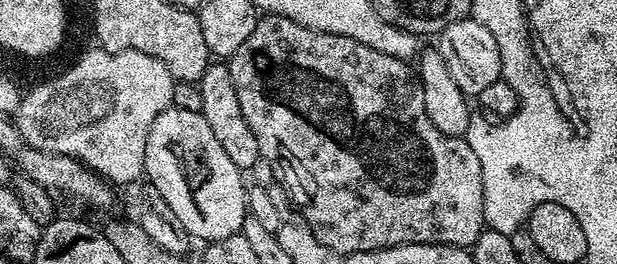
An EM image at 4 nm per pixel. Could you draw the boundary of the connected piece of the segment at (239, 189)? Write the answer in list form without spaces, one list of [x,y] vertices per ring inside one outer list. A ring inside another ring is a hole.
[[[173,106],[154,118],[146,138],[143,175],[166,198],[166,206],[173,208],[189,237],[197,236],[203,242],[230,238],[243,229],[244,220],[250,215],[245,173],[222,150],[222,142],[210,130],[203,112],[191,113]]]

